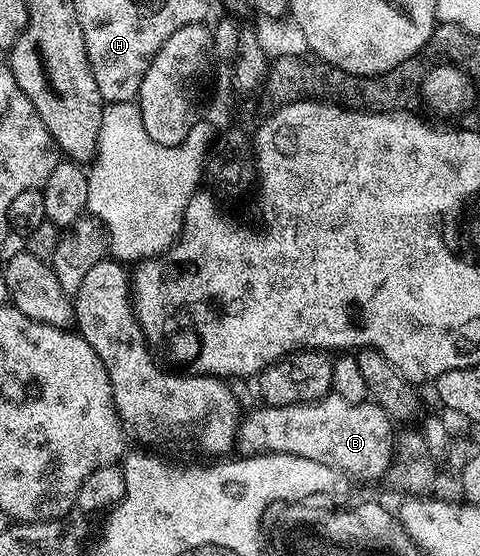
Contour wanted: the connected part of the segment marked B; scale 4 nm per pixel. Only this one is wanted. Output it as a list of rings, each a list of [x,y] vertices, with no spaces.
[[[334,392],[326,398],[315,402],[302,402],[299,406],[268,406],[260,405],[260,410],[246,411],[239,423],[237,450],[240,455],[254,456],[257,454],[296,454],[305,460],[317,460],[317,464],[329,464],[346,474],[348,479],[360,478],[363,482],[371,482],[374,478],[382,479],[391,467],[395,452],[396,431],[391,430],[392,419],[375,402],[346,402]]]

